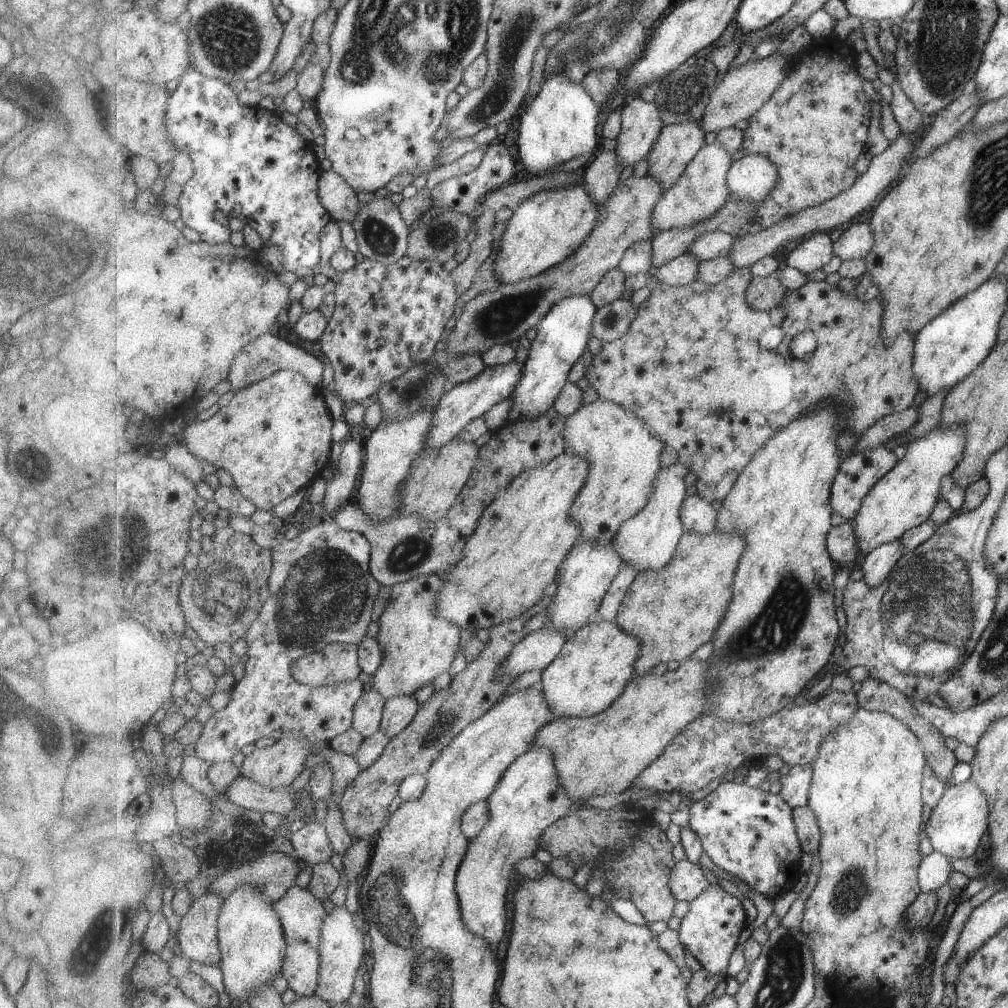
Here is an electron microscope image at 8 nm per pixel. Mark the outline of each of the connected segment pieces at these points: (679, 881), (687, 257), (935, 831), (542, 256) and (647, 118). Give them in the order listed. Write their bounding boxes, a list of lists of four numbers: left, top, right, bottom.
[[672,859,712,901],[657,252,700,287],[926,779,990,858],[493,183,600,282],[615,96,666,168]]

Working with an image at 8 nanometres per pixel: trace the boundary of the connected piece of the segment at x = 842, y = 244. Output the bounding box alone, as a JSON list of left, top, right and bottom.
[834,221,875,262]

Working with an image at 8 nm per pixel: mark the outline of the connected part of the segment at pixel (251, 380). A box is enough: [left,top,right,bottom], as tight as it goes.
[229,334,325,392]

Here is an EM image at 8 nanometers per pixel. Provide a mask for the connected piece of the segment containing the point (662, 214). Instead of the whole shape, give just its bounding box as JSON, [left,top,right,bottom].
[652,142,733,234]

